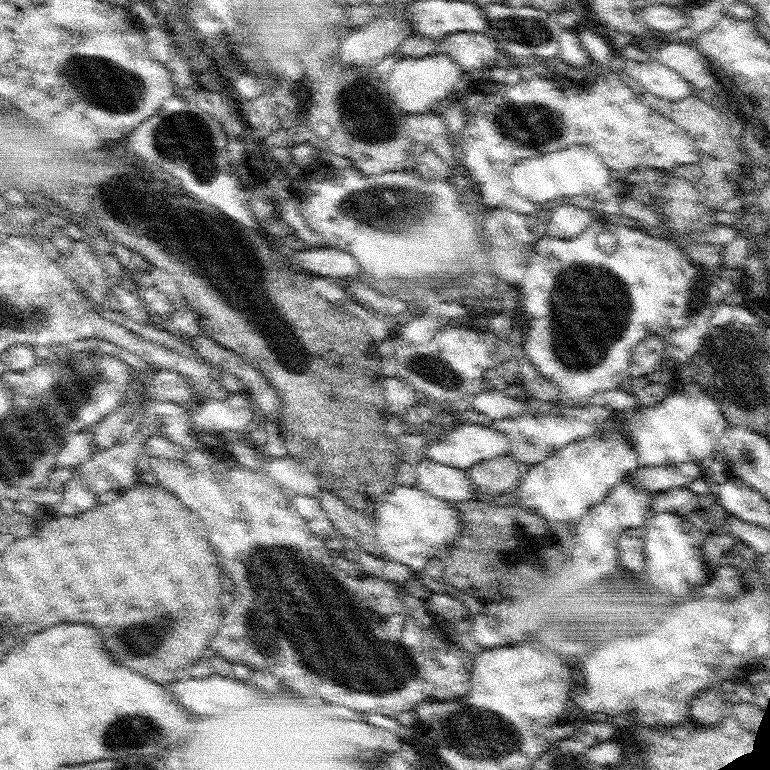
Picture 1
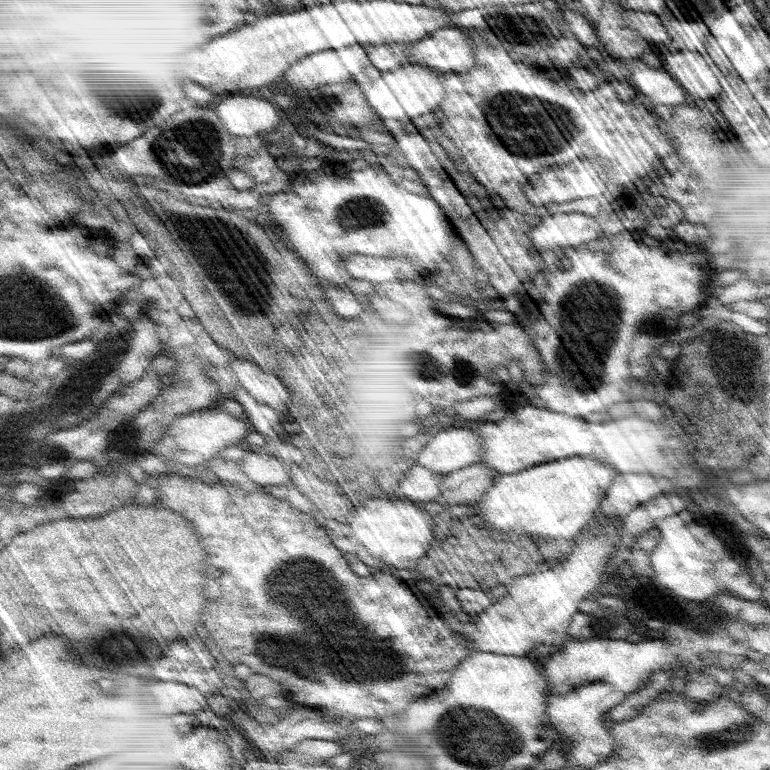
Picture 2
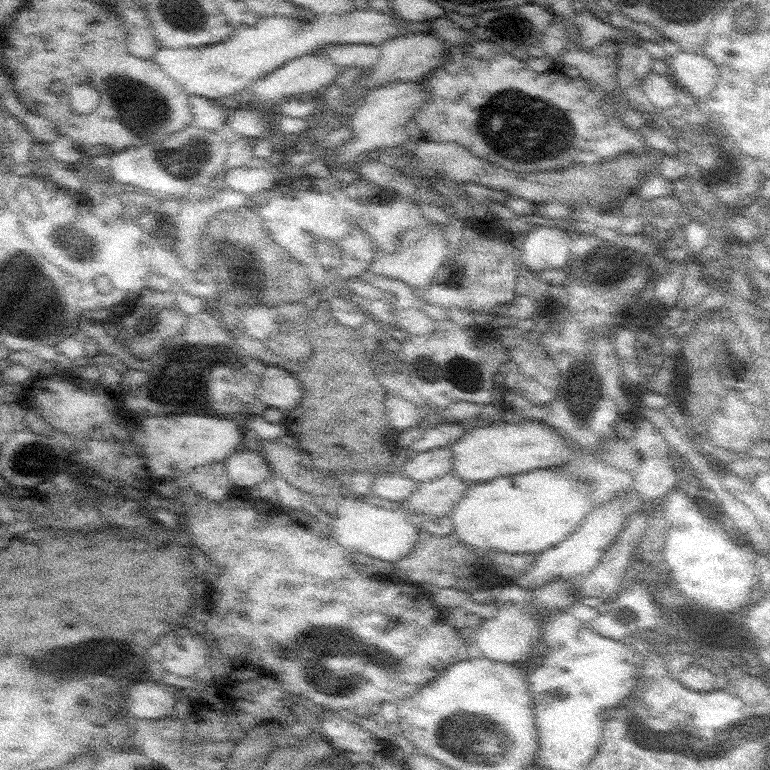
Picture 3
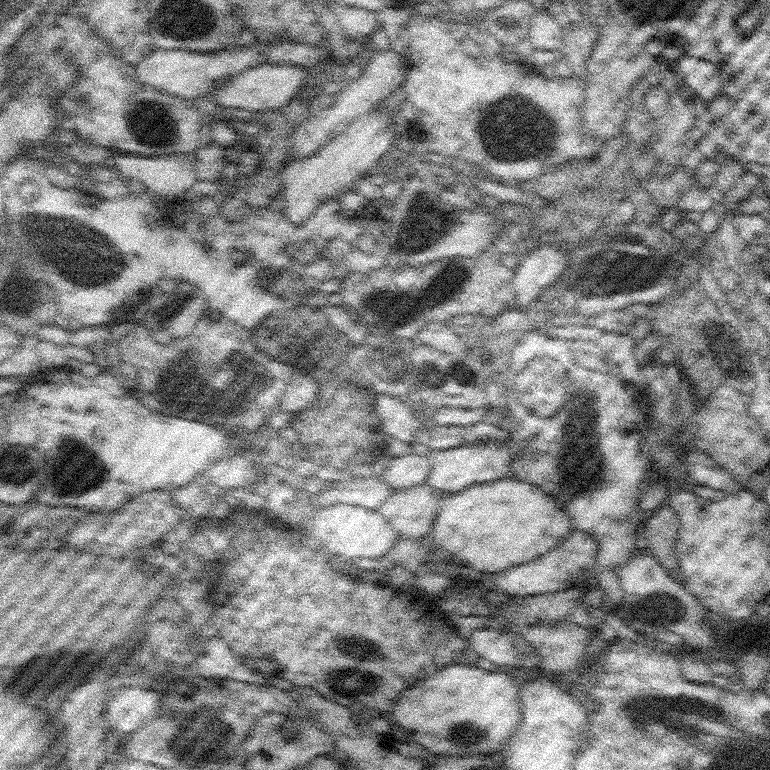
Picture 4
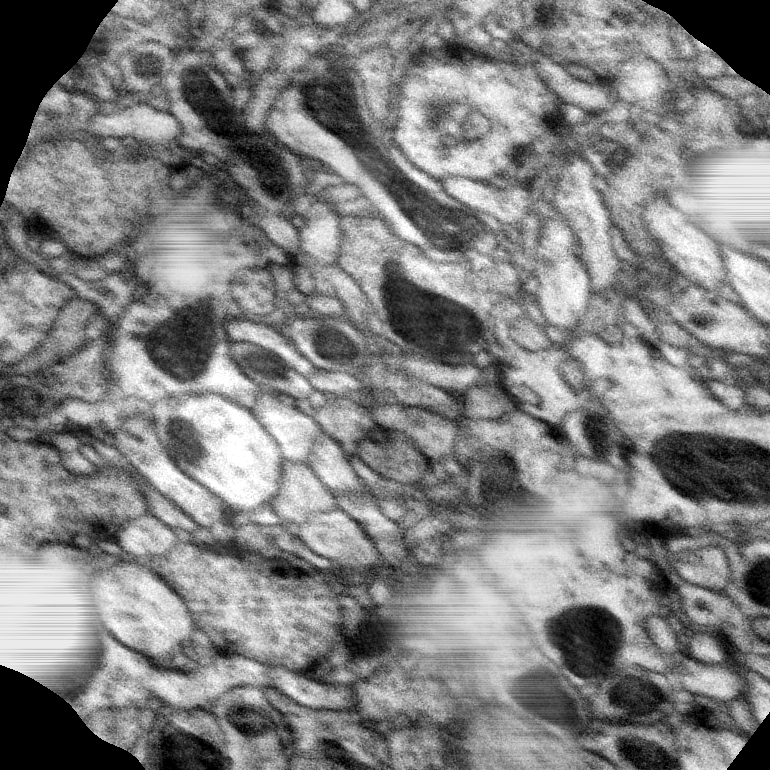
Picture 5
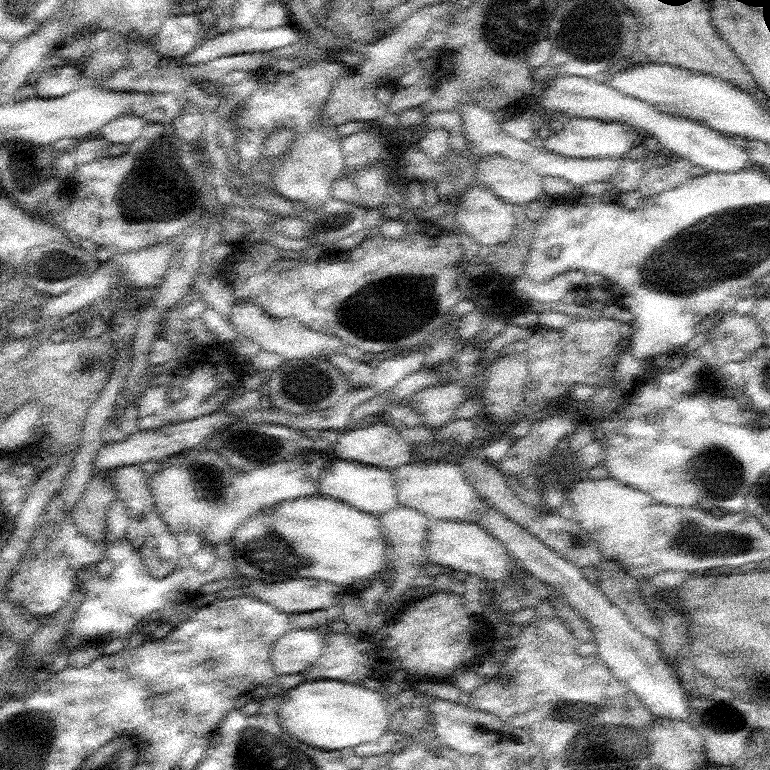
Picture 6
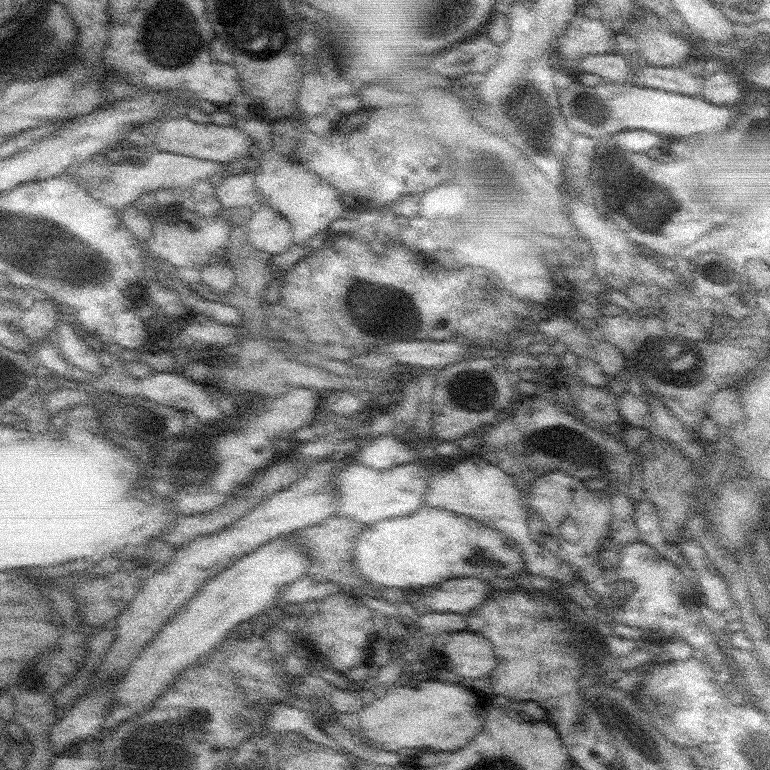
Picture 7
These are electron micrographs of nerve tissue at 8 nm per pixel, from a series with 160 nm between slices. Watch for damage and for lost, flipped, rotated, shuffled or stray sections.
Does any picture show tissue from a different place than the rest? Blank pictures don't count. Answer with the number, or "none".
none

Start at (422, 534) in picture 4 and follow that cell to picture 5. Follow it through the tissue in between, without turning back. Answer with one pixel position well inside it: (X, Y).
(300, 492)

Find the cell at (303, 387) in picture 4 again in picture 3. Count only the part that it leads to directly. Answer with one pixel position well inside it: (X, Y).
(279, 388)

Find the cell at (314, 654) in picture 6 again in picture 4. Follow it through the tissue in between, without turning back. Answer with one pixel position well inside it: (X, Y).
(493, 645)

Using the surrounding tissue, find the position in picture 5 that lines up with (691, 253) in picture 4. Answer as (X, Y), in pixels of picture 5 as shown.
(218, 96)

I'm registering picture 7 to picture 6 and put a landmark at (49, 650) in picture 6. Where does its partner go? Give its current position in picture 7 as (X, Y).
(720, 650)

